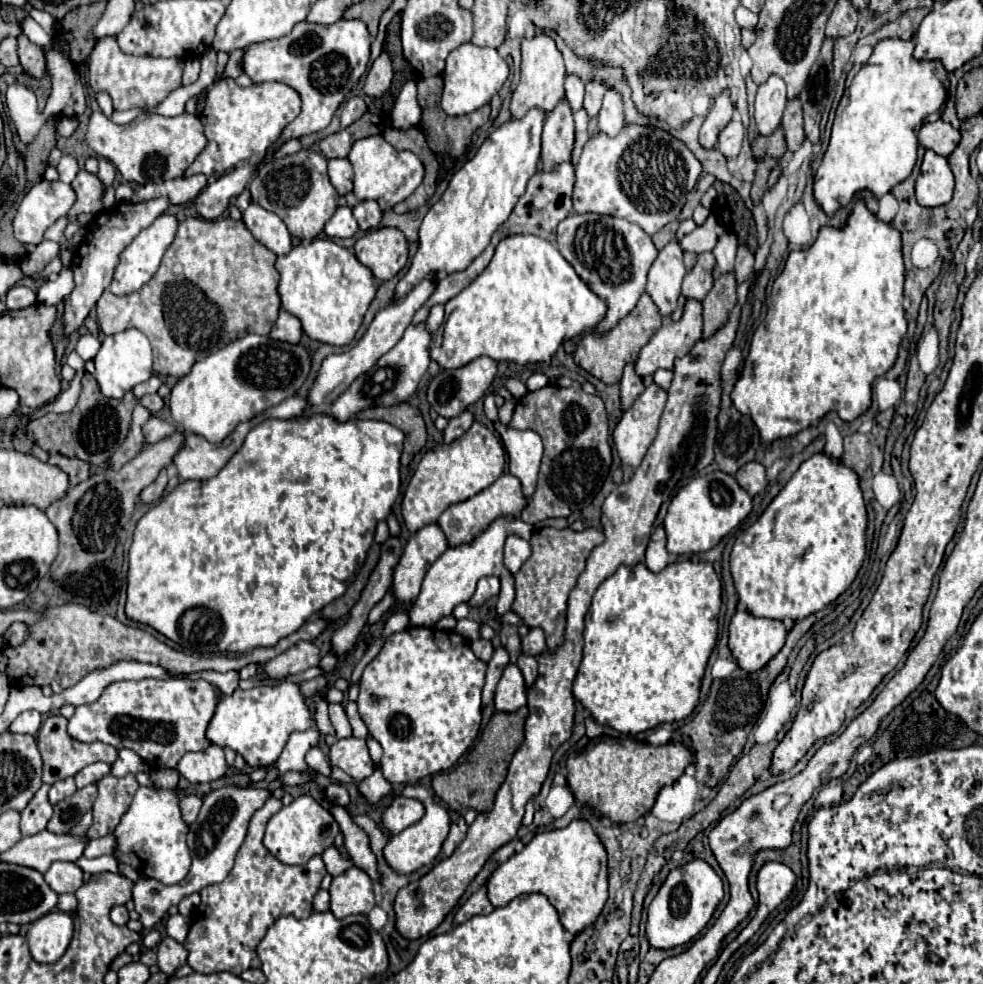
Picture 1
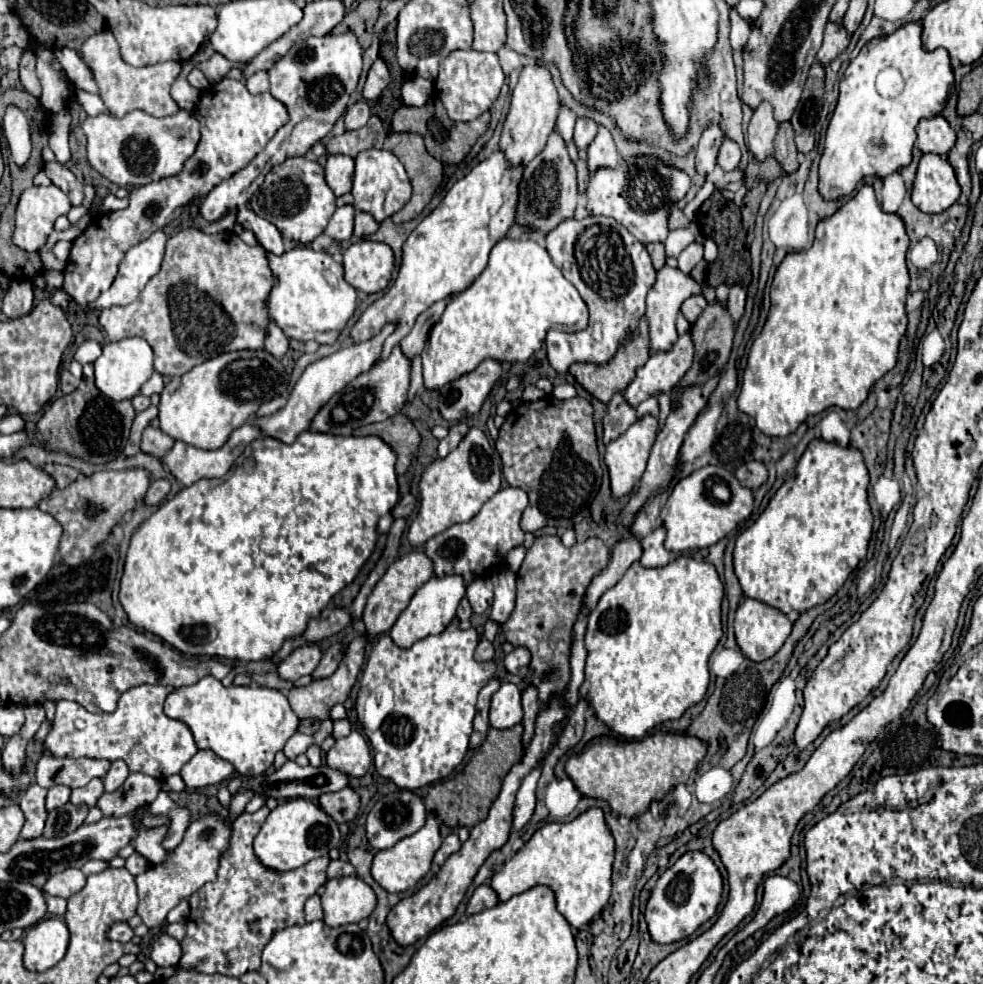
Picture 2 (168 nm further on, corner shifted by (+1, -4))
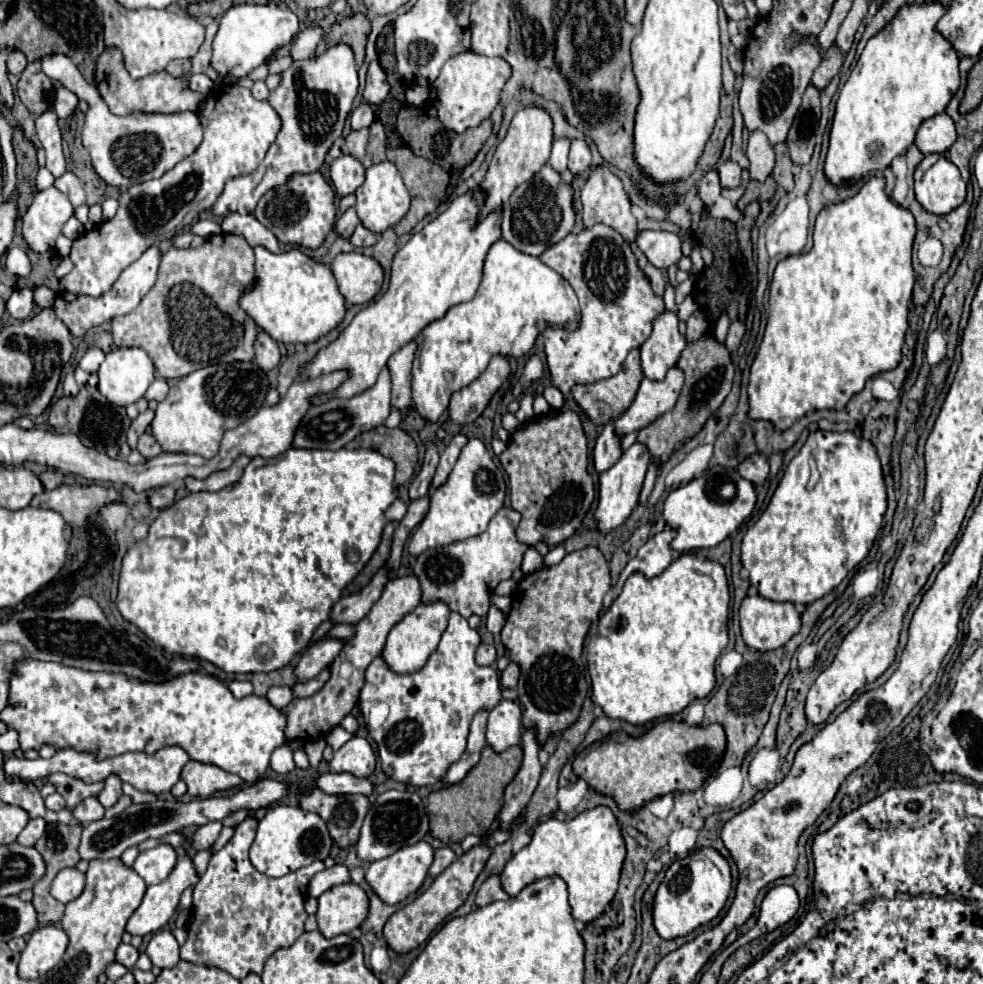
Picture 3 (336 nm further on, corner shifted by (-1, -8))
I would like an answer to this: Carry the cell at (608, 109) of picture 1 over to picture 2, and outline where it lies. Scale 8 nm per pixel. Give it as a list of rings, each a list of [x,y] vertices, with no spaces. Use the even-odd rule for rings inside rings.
[[[599,126],[599,132],[595,136],[595,140],[591,142],[589,150],[587,150],[587,166],[589,166],[589,174],[599,170],[599,168],[617,168],[621,164],[621,156],[613,144],[613,138],[609,134],[607,128]]]

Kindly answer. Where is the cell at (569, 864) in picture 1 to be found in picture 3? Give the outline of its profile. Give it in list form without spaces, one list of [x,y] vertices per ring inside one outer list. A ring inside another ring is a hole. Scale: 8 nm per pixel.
[[[607,806],[585,810],[573,820],[549,818],[535,828],[533,840],[519,850],[501,872],[501,886],[509,896],[517,896],[525,886],[547,878],[561,876],[569,890],[573,918],[593,922],[617,892],[619,872],[625,858],[625,842],[613,812]]]

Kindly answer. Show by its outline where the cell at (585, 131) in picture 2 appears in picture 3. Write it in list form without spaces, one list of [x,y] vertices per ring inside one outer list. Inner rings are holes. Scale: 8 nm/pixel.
[[[575,138],[571,142],[571,152],[569,152],[569,170],[573,176],[585,172],[591,166],[591,150],[589,144],[583,138]]]

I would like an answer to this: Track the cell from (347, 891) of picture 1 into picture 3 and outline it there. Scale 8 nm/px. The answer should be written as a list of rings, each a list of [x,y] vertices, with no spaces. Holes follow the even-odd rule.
[[[339,884],[319,896],[317,924],[325,938],[349,934],[363,924],[367,914],[369,898],[359,884]]]

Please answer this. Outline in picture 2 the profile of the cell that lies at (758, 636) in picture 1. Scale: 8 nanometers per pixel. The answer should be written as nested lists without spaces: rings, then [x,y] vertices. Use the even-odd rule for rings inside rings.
[[[745,598],[735,614],[737,644],[753,662],[771,658],[791,634],[791,626],[783,612],[753,598]]]

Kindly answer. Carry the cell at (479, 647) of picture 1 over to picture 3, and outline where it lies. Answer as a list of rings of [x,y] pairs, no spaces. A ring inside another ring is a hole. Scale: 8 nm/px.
[[[481,644],[475,654],[475,662],[481,666],[495,664],[495,646],[493,644]]]

